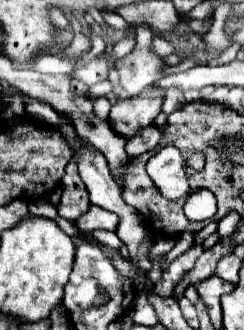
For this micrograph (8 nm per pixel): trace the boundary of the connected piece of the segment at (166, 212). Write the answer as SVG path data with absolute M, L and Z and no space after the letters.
M143 153L135 159L131 159L127 163L127 169L125 169L125 183L123 183L123 199L135 207L143 217L151 219L155 223L157 229L161 229L163 233L169 233L169 235L175 235L175 233L185 233L185 231L191 231L191 233L197 233L203 225L207 223L191 223L187 221L187 217L183 215L183 203L185 199L177 199L177 201L167 201L165 197L161 197L161 193L157 191L155 183L151 181L151 177L147 175L145 171L145 163L149 161L149 153Z

